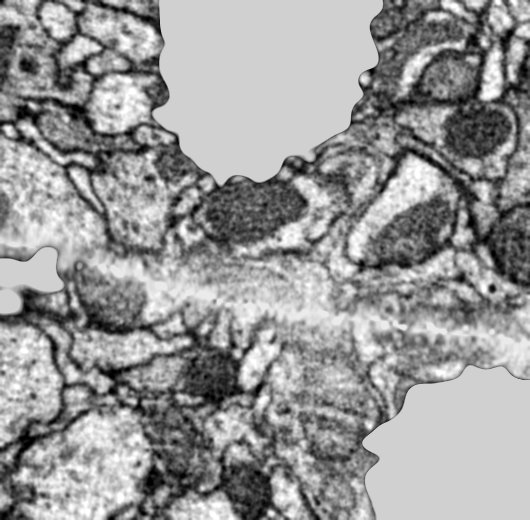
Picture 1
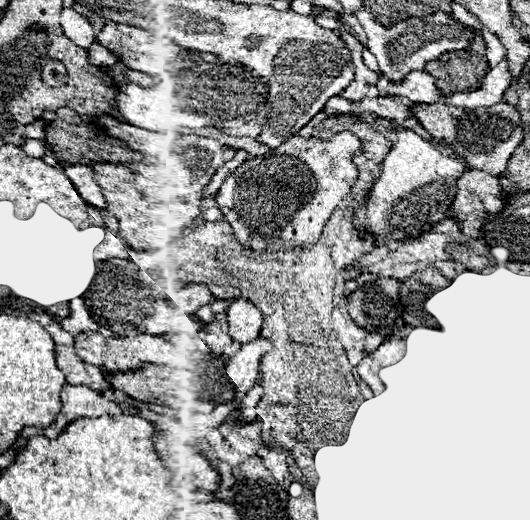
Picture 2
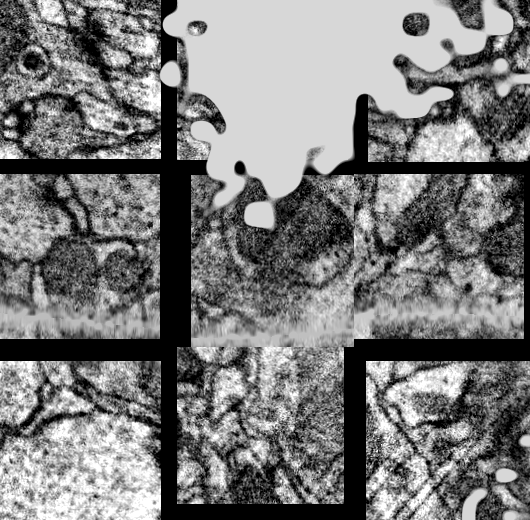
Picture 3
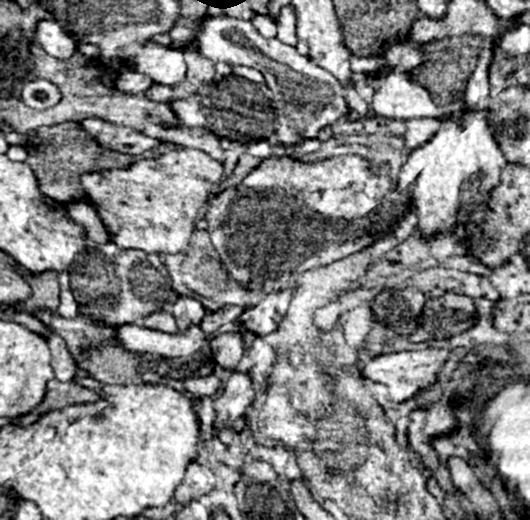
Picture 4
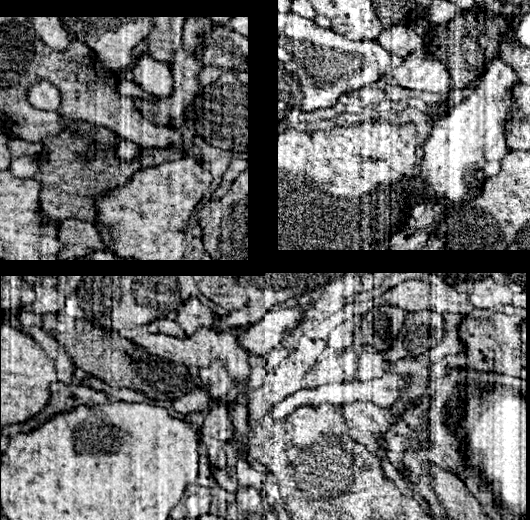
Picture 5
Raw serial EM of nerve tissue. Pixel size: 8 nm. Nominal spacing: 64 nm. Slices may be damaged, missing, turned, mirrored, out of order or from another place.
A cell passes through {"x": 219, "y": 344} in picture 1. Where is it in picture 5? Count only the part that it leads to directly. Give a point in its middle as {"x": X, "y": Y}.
{"x": 218, "y": 383}

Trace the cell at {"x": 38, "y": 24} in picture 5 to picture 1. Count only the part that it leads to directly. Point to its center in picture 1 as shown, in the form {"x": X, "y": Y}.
{"x": 60, "y": 22}

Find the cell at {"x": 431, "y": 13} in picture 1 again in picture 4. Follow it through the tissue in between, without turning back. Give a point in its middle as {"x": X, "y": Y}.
{"x": 402, "y": 56}

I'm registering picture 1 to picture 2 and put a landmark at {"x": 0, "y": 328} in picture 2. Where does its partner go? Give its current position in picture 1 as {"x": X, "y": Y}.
{"x": 2, "y": 333}

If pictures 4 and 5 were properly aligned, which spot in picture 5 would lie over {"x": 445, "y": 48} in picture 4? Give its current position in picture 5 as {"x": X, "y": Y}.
{"x": 467, "y": 32}

